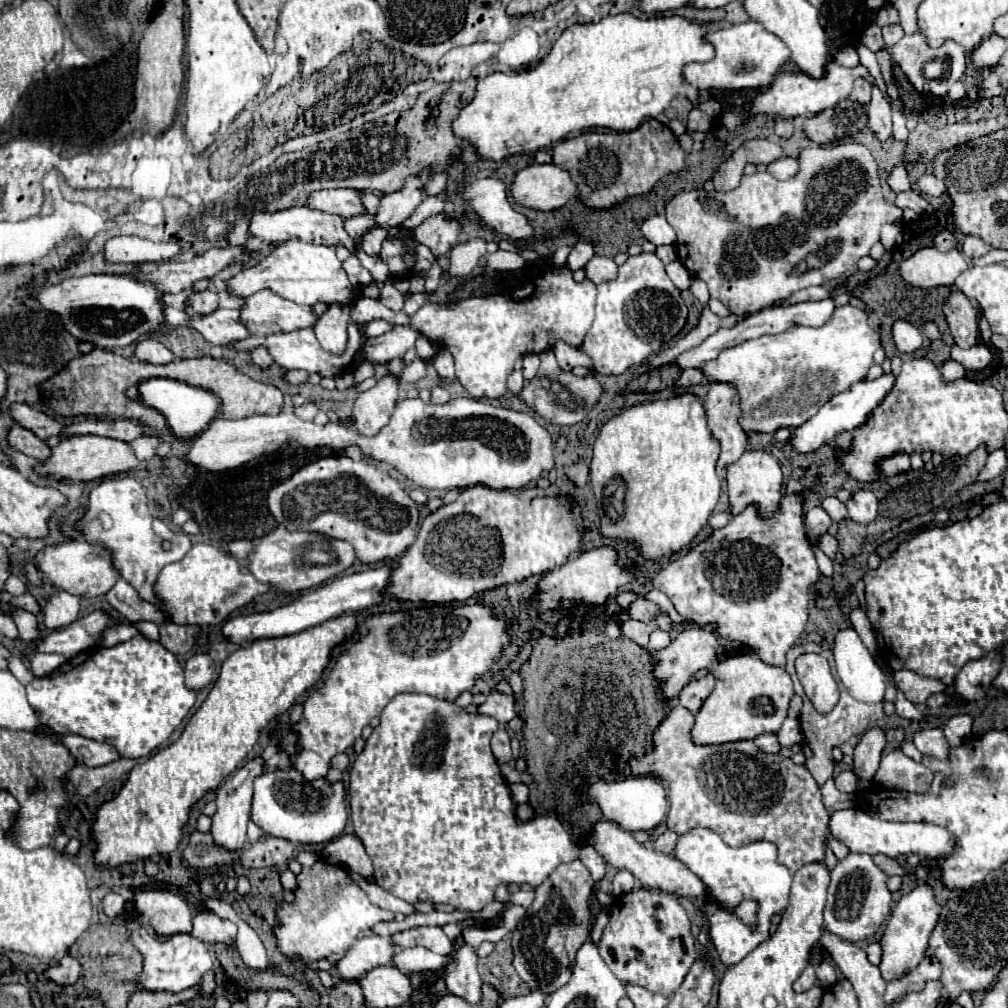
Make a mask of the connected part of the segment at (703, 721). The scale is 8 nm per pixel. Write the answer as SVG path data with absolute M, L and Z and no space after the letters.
M742 654L718 662L714 668L714 678L716 686L696 714L696 722L692 726L692 742L700 746L724 744L752 740L758 734L780 730L790 698L794 696L792 680L786 670L768 666L754 654Z

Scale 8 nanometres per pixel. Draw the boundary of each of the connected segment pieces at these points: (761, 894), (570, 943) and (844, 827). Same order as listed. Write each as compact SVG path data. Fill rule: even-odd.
M692 828L678 838L672 858L684 862L684 866L688 866L688 870L692 870L692 874L696 874L708 890L708 898L704 900L700 910L706 916L706 932L724 966L738 964L760 942L764 942L772 926L772 916L782 914L788 906L792 872L778 862L778 850L776 846L772 846L772 842L756 840L732 848L714 830ZM744 900L754 900L758 904L754 926L740 922L740 918L736 918L734 914L736 906Z
M574 860L560 864L546 878L546 882L536 888L532 906L512 932L514 968L518 976L530 986L530 990L552 994L570 980L572 966L576 962L576 950L580 950L580 946L588 940L594 926L594 916L588 906L592 886L594 882L588 874L588 868L580 860Z
M848 808L848 810L834 812L830 818L830 834L836 840L840 840L842 844L846 844L850 852L870 854L870 856L886 854L890 858L910 854L910 852L916 852L916 854L926 856L926 858L936 858L936 856L948 854L954 846L950 832L936 826L936 824L928 824L928 822L906 822L906 824L904 822L886 822L886 820L878 820L870 814L866 814L860 808Z

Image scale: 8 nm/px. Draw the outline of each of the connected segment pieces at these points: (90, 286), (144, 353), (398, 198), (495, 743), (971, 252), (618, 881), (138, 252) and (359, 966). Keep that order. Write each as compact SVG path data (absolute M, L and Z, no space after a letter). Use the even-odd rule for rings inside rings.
M72 276L64 278L58 284L32 292L30 298L36 298L44 306L44 310L56 314L64 330L68 330L68 334L72 334L76 340L104 350L134 344L140 336L158 330L162 324L162 294L158 294L152 284L142 284L132 276Z
M152 338L136 342L134 358L140 362L148 362L148 364L168 364L170 360L174 360L172 352L166 350L158 340L152 340Z
M430 174L406 178L406 186L402 190L386 194L380 200L378 212L374 214L374 224L386 230L400 226L414 212L414 208L426 198L426 194L422 192L422 184L428 180L428 176Z
M504 728L496 730L496 734L492 736L492 754L498 760L498 764L504 764L512 758L512 750L510 750L510 736Z
M966 236L964 242L962 242L962 252L964 252L968 258L984 256L988 250L990 250L990 246L988 246L982 238L976 238L976 236Z
M620 870L616 876L614 876L614 894L626 894L634 888L634 876L628 872L628 870Z
M116 236L104 244L106 264L160 264L178 260L182 248L178 242L152 242L140 236Z
M372 936L372 938L360 938L344 958L340 958L334 964L334 976L336 978L360 978L364 972L386 966L392 962L394 946L390 944L390 938Z

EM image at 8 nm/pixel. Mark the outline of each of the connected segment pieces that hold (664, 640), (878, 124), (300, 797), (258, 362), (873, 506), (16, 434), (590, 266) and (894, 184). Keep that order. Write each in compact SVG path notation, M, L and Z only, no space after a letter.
M656 630L656 632L652 632L652 636L650 636L650 642L648 642L648 650L662 650L664 646L668 646L672 642L672 638L670 638L670 634L668 632L660 632L660 630Z
M872 84L872 103L867 107L869 127L878 140L888 140L892 133L892 108L882 92Z
M266 770L254 782L250 818L268 836L300 844L324 844L342 834L348 812L342 782L330 784L324 778L308 782L296 770Z
M256 348L256 350L252 352L252 362L254 362L254 366L258 366L260 370L268 370L268 368L272 366L272 358L270 358L270 354L268 354L266 348Z
M858 490L852 494L852 498L846 502L850 520L858 524L874 522L878 514L878 498L870 490Z
M12 424L8 428L6 442L10 448L14 448L26 456L34 456L36 460L46 460L50 456L50 448L40 438L36 438L30 430L26 430L18 424Z
M594 256L592 260L588 260L588 262L586 262L584 270L586 270L586 278L588 278L588 280L592 280L594 284L602 284L602 282L606 282L606 280L616 278L618 266L614 264L614 260L612 260L612 258Z
M900 162L892 168L890 176L888 176L888 186L892 188L895 193L906 192L911 190L911 183L908 180L908 174L906 174L906 164Z

